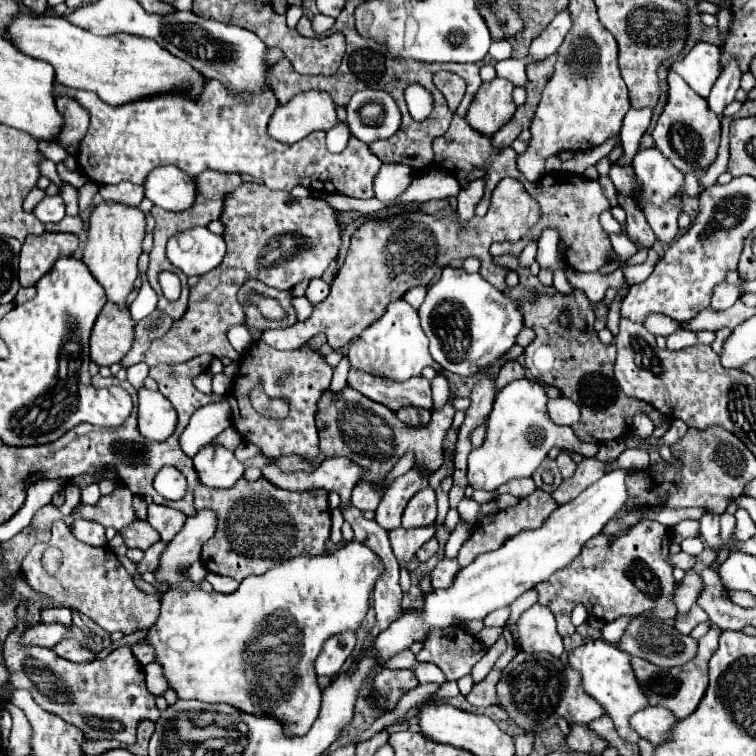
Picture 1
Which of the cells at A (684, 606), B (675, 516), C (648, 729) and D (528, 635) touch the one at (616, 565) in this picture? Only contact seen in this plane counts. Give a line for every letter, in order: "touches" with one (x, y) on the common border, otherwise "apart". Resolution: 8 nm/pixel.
A: touches (673, 603)
B: touches (658, 521)
C: apart
D: touches (554, 617)

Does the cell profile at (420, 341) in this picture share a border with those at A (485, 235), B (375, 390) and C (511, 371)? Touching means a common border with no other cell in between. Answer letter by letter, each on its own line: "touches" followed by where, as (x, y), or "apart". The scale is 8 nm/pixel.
A: touches (375, 320)
B: touches (385, 377)
C: apart

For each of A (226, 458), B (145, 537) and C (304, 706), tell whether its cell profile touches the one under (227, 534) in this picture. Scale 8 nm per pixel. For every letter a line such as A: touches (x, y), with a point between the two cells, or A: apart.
A: touches (221, 487)
B: apart
C: touches (280, 564)

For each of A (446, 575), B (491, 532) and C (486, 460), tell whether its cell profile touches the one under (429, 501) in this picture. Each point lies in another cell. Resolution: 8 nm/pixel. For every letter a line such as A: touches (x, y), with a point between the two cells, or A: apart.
A: apart
B: apart
C: apart

